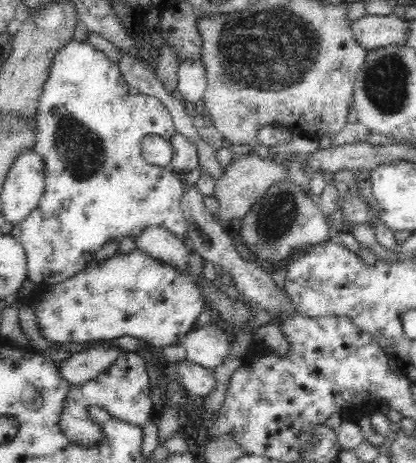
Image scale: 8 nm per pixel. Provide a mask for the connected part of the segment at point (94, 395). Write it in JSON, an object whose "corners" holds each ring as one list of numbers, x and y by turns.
{"corners":[[135,352,123,354,108,369,85,385,71,387,60,420,60,429,70,440,78,440,86,446,101,441,101,426,88,418,89,408,105,410,112,417,135,426,147,428,151,425,156,412,150,400,150,383,143,359]]}

